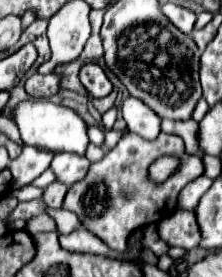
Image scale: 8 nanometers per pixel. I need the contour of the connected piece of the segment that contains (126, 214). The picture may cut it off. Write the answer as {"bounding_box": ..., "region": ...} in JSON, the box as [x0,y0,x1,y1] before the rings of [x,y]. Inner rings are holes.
{"bounding_box":[64,134,204,252],"region":[[[126,134],[120,138],[114,150],[110,150],[102,160],[94,162],[82,182],[74,182],[64,198],[64,208],[68,210],[84,210],[84,228],[96,234],[110,250],[124,252],[128,238],[134,230],[154,222],[160,222],[164,216],[170,216],[176,208],[176,198],[180,190],[204,174],[202,158],[190,156],[184,150],[184,140],[180,136],[158,136],[148,142],[138,138],[136,134]],[[164,154],[178,154],[182,158],[182,166],[174,172],[166,182],[150,182],[148,168],[150,162],[158,160]],[[152,206],[152,210],[150,210]]]}

